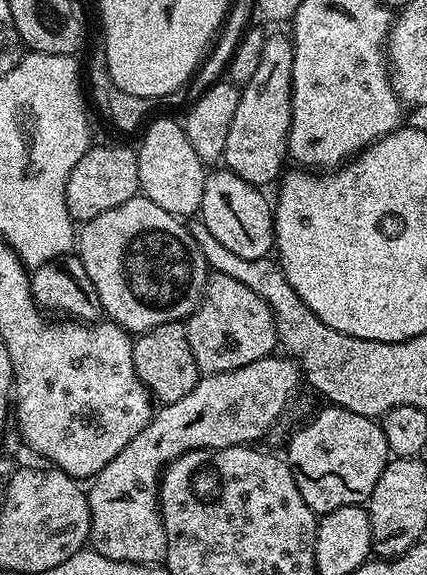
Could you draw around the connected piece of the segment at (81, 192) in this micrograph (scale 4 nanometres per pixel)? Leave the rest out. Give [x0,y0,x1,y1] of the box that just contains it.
[66,145,141,223]

